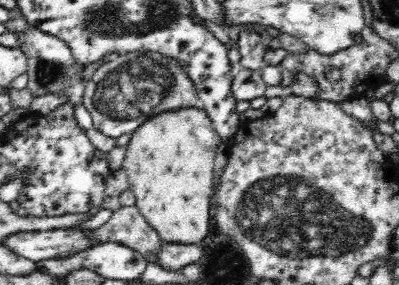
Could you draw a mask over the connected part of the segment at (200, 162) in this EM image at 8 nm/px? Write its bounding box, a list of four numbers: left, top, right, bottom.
[122,105,223,244]

